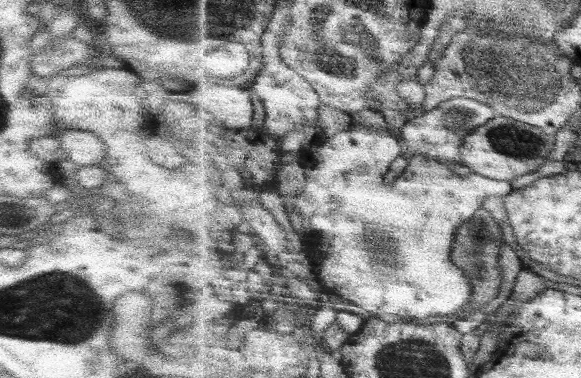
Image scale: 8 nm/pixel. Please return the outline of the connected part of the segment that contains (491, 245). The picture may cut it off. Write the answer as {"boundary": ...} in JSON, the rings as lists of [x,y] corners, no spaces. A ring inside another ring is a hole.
{"boundary":[[[480,209],[476,218],[472,219],[472,222],[464,224],[464,227],[460,229],[460,235],[456,239],[456,251],[452,255],[456,259],[456,265],[460,265],[462,269],[466,270],[467,276],[473,281],[475,290],[471,301],[474,309],[470,312],[467,310],[461,312],[456,318],[464,319],[498,297],[500,287],[502,287],[502,279],[504,279],[500,268],[500,248],[506,243],[503,238],[500,238],[502,233],[500,225],[496,223],[494,217],[486,209]]]}

